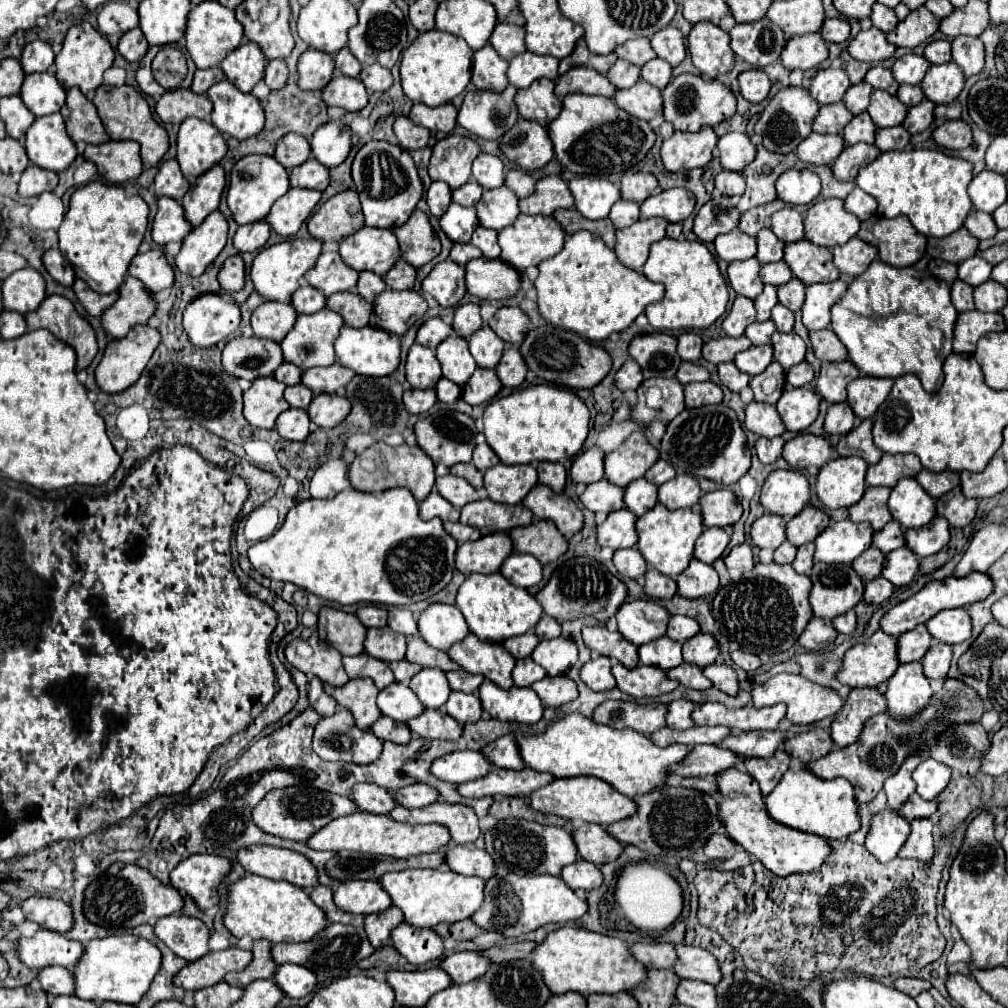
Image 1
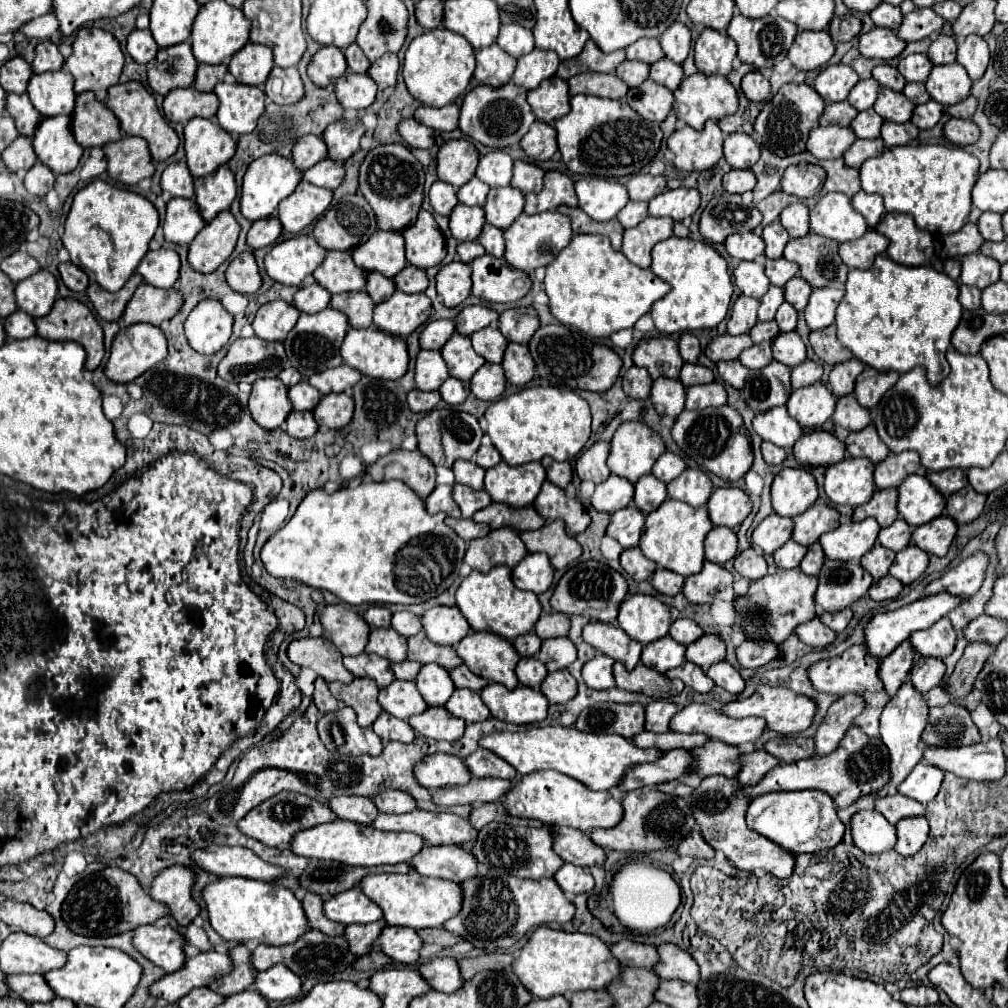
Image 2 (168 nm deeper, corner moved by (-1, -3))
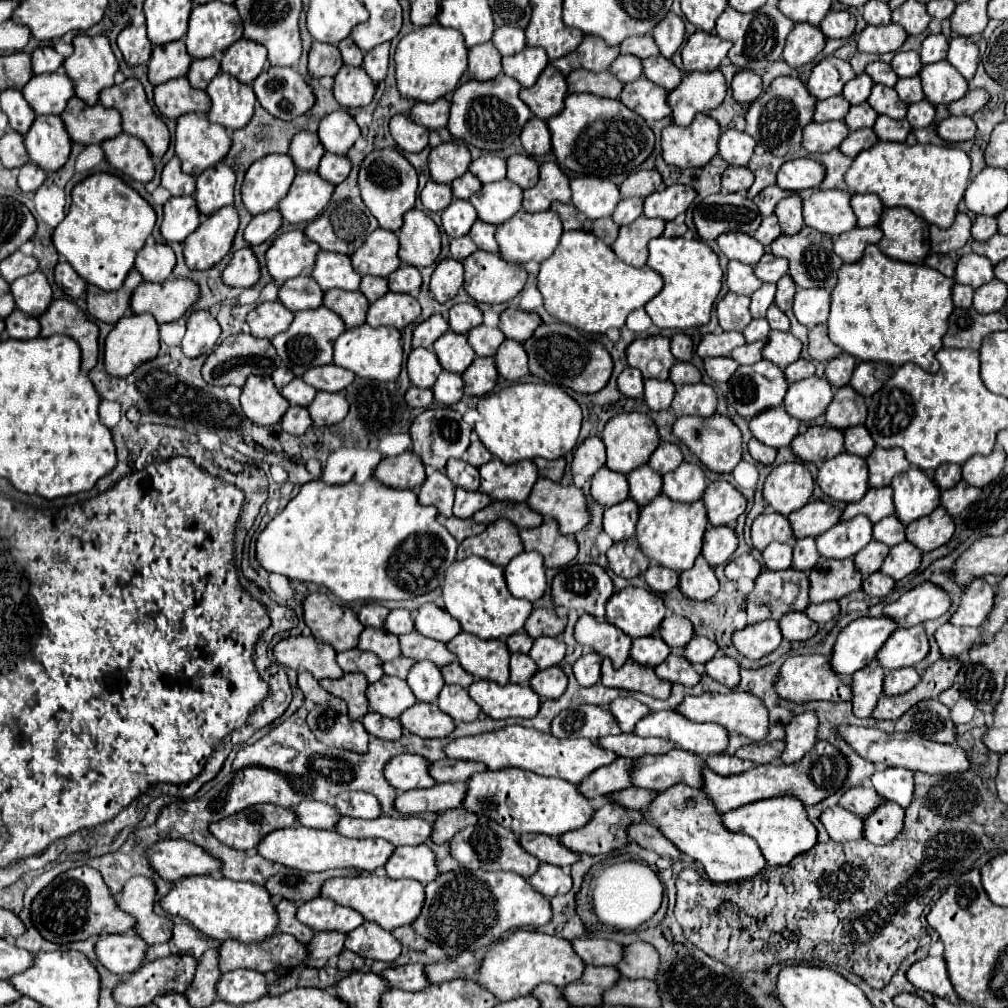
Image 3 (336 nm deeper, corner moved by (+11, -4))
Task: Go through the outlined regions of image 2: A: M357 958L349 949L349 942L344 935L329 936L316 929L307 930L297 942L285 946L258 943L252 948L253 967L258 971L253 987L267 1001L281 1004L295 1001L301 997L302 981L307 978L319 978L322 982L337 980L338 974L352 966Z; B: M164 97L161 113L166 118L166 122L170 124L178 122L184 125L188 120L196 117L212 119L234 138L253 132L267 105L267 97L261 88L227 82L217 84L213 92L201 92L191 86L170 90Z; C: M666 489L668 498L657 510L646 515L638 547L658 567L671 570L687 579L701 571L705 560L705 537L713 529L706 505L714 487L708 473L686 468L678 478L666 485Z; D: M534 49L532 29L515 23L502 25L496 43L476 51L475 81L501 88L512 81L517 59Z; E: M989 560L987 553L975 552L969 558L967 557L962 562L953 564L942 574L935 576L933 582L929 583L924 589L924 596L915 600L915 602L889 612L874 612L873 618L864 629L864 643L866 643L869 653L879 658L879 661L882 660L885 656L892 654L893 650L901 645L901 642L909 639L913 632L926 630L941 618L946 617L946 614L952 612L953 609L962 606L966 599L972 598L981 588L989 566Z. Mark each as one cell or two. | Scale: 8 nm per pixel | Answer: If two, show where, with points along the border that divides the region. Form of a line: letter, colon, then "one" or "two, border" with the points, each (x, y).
A: two, border (258, 971), (264, 970), (270, 965), (282, 963), (302, 980)
B: two, border (214, 92), (218, 99), (215, 119)
C: two, border (668, 497), (679, 499), (693, 506), (705, 506)
D: two, border (495, 43), (506, 52), (516, 59)
E: two, border (923, 596), (945, 591), (955, 596), (966, 598)

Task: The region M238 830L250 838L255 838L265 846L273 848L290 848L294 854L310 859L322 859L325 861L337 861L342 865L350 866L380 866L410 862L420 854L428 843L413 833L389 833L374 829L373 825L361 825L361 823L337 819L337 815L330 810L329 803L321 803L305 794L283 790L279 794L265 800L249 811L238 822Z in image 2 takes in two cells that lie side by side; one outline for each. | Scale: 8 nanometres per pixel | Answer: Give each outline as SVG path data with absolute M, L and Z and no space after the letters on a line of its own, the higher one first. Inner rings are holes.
M283 790L279 794L265 800L249 811L238 822L238 830L250 838L255 838L265 846L273 848L289 848L295 834L313 828L319 824L335 821L337 815L330 810L329 803L321 803L305 794Z
M342 819L319 824L295 834L290 850L298 856L325 861L337 861L350 866L380 866L410 862L428 843L413 833L389 833Z

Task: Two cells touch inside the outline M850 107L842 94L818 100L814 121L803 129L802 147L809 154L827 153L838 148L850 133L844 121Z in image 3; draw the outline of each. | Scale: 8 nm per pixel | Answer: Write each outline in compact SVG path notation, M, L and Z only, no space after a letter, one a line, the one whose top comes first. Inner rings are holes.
M842 94L828 97L828 99L818 100L814 108L814 121L844 120L850 107L851 104L845 100Z
M811 121L803 129L802 147L809 154L821 154L838 148L841 143L848 137L849 127L845 121Z

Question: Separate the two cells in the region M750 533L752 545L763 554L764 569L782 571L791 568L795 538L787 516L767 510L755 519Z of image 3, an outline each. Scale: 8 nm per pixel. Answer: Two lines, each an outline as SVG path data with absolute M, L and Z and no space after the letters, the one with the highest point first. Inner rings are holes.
M767 510L759 515L751 528L751 539L754 548L763 552L770 543L793 543L794 534L787 516L776 513L775 510Z
M773 542L762 552L763 567L770 571L782 571L791 568L792 543Z

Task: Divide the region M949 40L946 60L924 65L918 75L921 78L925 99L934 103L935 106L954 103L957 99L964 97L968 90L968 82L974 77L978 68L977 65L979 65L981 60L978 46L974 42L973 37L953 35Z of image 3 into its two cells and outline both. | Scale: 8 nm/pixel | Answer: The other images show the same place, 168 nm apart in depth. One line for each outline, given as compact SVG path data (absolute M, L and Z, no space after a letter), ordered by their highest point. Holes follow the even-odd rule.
M953 35L949 40L946 61L951 63L969 82L974 77L977 65L981 60L978 46L973 37Z
M946 60L924 65L918 76L925 99L935 106L954 103L964 97L968 90L967 79Z

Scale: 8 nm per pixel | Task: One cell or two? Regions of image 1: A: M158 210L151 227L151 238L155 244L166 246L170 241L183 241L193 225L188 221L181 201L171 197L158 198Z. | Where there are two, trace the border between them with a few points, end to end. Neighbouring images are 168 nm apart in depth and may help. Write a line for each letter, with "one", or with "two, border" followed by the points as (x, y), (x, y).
A: one

